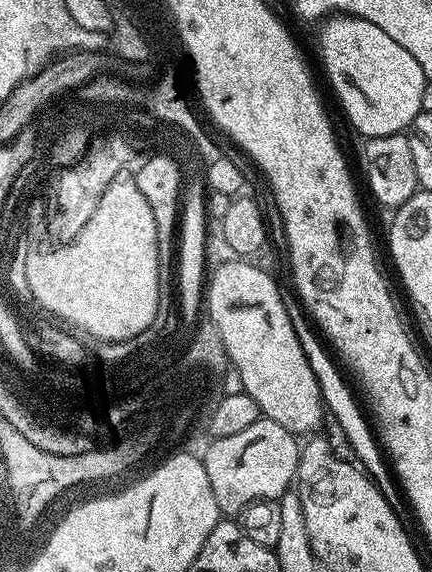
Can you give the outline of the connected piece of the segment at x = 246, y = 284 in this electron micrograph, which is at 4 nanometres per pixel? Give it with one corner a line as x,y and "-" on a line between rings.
231,261
235,263
223,263
216,269
205,283
205,311
211,314
209,323
215,327
220,340
224,345
224,351
227,354
230,366
233,371
239,374
239,379
243,382
242,390
249,396
253,397
253,401
257,401
260,412
266,418
277,421
277,425
281,425
287,431
292,433
300,433
299,431
311,431
307,433
315,433
319,426
325,420
325,408
323,405
323,394
319,391
317,385
317,377
313,377
313,369
309,369
309,361
305,361
305,353
301,349
301,341
297,341
297,333
293,333
293,325
289,321
289,313
285,313
285,305
283,304
284,292
279,291
279,287
275,284
275,279
267,271
262,271
255,264
255,261

